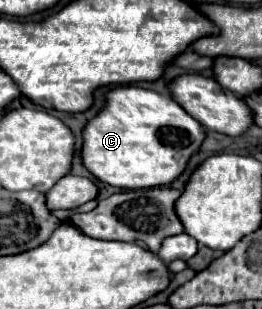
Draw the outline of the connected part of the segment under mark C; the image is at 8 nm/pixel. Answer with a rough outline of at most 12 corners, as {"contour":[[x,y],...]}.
{"contour":[[117,87],[83,163],[123,189],[173,183],[207,137],[173,97]]}

